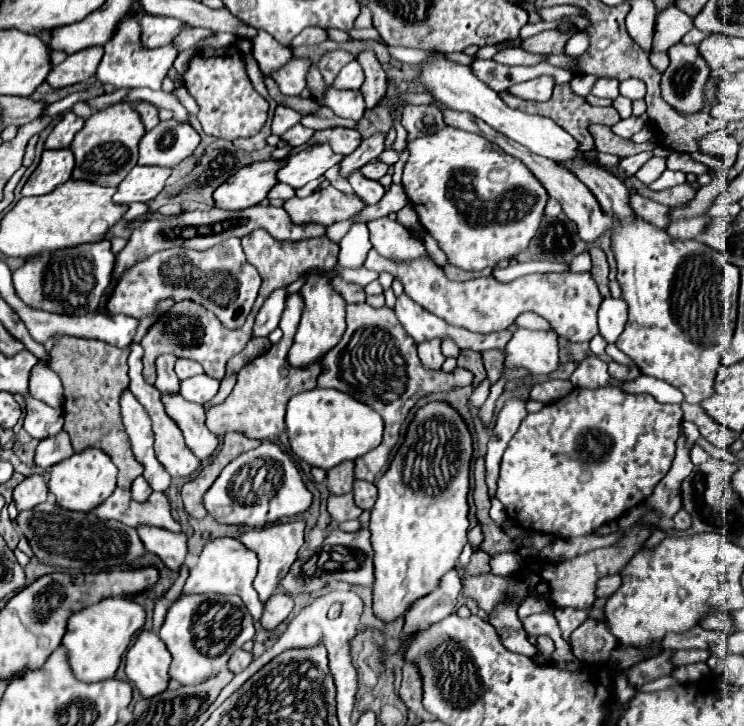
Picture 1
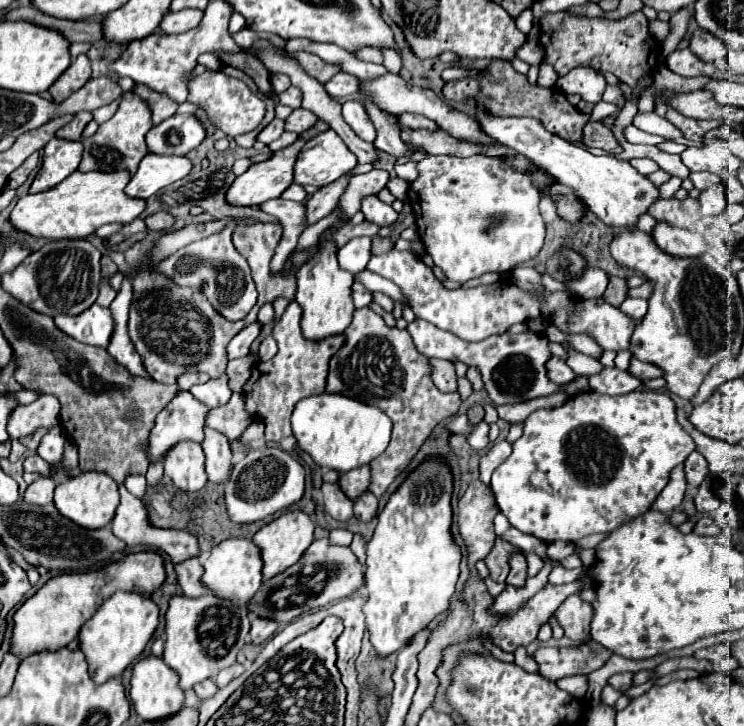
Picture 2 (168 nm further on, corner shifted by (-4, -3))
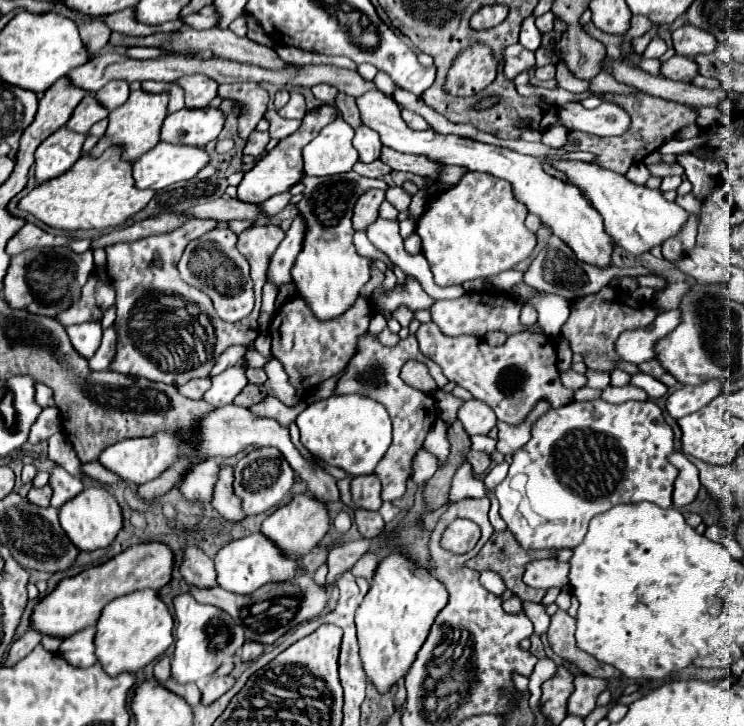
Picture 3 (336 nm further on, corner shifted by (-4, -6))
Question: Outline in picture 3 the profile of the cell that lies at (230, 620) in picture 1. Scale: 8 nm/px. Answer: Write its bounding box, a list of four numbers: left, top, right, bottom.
[171,592,243,682]

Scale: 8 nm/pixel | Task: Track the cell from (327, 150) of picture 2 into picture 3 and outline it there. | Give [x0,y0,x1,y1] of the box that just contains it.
[303,118,357,176]

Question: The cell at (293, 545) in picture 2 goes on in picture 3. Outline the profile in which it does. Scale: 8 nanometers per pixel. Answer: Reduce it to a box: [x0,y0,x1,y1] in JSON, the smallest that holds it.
[261,494,331,558]

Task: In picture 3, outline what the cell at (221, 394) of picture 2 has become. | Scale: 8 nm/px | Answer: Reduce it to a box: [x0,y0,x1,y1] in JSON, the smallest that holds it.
[205,366,247,408]

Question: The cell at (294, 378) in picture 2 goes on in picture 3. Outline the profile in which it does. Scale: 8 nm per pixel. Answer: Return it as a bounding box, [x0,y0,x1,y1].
[269,294,373,398]

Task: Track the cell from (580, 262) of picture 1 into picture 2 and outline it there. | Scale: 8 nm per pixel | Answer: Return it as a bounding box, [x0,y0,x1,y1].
[563,267,607,299]

